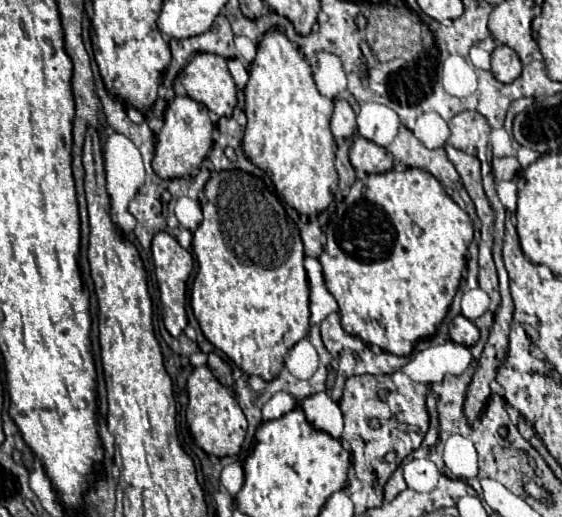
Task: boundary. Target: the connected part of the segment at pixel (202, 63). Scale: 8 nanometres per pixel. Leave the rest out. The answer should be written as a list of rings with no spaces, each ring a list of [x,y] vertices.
[[[195,54],[189,64],[185,66],[183,70],[183,76],[181,76],[181,82],[187,90],[187,96],[201,102],[203,106],[207,106],[207,110],[215,112],[217,116],[231,116],[233,114],[233,108],[237,104],[237,98],[235,98],[235,82],[227,70],[227,60],[217,56],[217,54]]]

